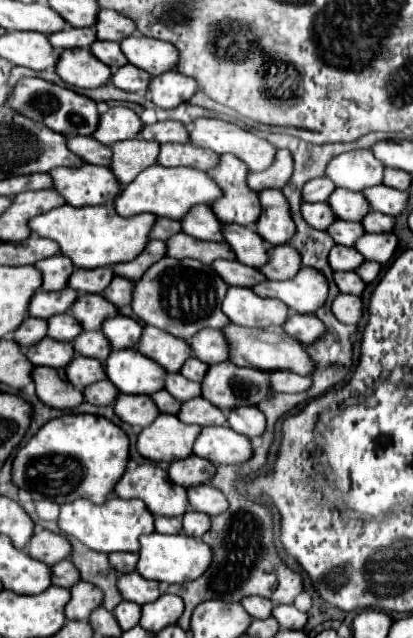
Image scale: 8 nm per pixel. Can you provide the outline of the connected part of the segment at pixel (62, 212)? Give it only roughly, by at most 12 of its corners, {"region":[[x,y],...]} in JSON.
{"region":[[63,205],[29,227],[75,267],[127,263],[157,215]]}

